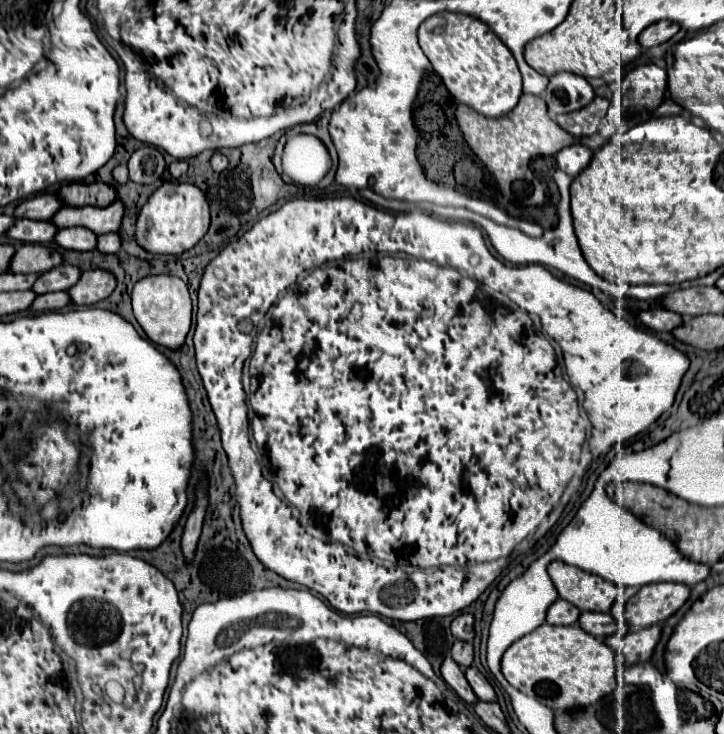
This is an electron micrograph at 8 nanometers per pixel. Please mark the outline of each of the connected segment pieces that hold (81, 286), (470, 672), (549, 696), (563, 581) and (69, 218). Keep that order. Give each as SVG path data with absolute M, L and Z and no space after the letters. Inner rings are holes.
M88 270L82 272L82 278L72 290L68 290L70 298L78 306L92 306L104 298L108 298L116 288L116 276L108 270Z
M468 668L466 670L466 678L474 690L474 694L482 700L482 702L496 702L496 692L494 688L490 686L490 682L478 672L478 668Z
M542 624L514 642L502 656L502 674L520 692L538 698L552 710L590 706L616 690L616 654L600 638L584 632L580 624Z
M560 560L552 562L548 566L548 574L560 594L560 598L572 602L582 612L610 612L616 598L620 596L620 588L616 588L612 582L584 572L576 566L564 564Z
M116 200L104 208L100 208L100 206L66 206L52 220L60 228L84 226L100 236L100 234L108 234L108 232L118 232L122 218L124 218L124 202Z

